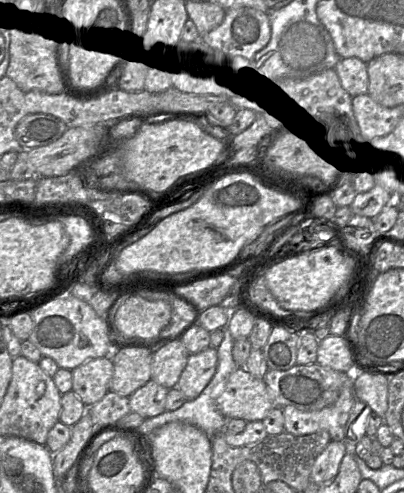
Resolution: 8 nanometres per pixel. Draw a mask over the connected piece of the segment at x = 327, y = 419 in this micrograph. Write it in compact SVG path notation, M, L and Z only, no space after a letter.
M352 374L352 380L347 380L343 383L336 401L330 406L327 406L321 410L314 411L302 411L293 406L281 407L284 415L284 431L296 436L308 435L315 433L317 431L326 431L329 433L331 440L343 442L345 436L345 427L350 417L350 413L355 404L355 401L356 397L353 389L353 374Z

